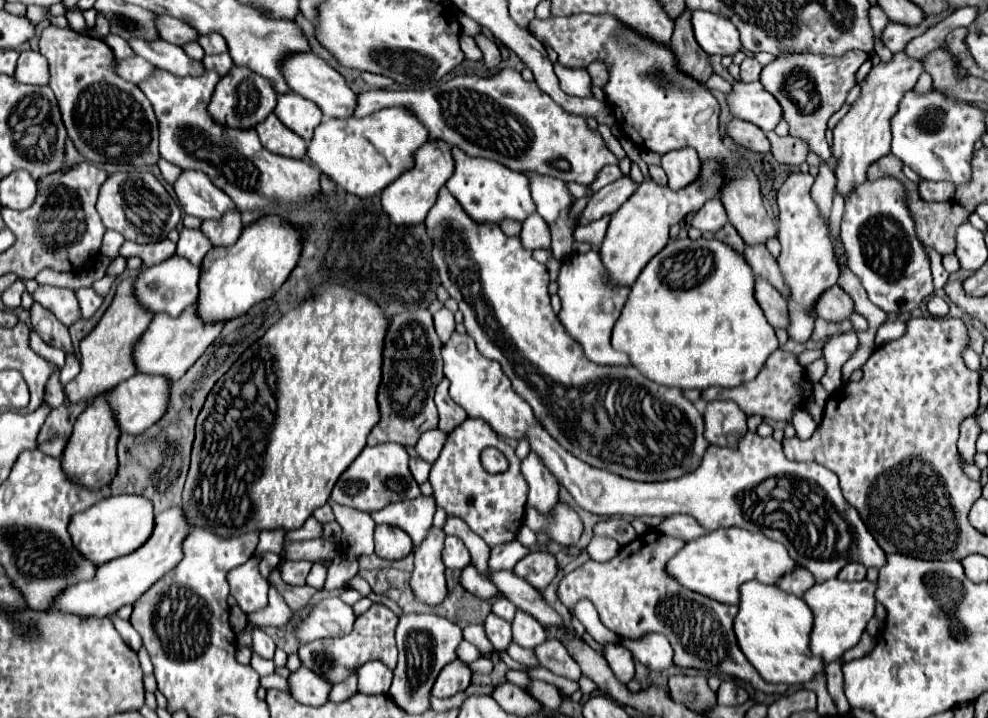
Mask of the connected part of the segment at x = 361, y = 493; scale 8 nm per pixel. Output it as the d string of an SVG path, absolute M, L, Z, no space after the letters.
M380 443L376 447L366 445L354 463L340 475L334 485L332 499L340 505L350 505L360 511L380 511L394 501L420 497L420 487L408 469L408 451L398 443Z

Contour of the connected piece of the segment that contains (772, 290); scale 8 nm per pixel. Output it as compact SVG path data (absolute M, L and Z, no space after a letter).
M756 279L756 301L762 307L768 323L772 327L782 327L786 329L788 325L788 307L784 297L780 295L780 291L776 291L776 287L772 287L770 283L764 283L762 279Z

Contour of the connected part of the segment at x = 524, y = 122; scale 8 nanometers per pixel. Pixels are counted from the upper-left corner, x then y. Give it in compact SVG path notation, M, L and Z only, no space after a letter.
M502 69L494 77L454 77L444 85L420 91L370 89L358 95L354 117L366 117L384 107L408 109L424 121L432 137L444 139L468 155L498 161L512 171L536 171L590 185L604 165L618 163L598 131L590 131L582 117L568 115L534 81L524 81L514 69Z

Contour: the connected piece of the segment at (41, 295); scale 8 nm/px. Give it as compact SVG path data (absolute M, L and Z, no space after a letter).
M42 285L32 293L34 301L38 301L42 307L52 311L64 325L72 325L74 321L82 319L80 305L76 299L76 293L72 289L60 289L52 285Z

